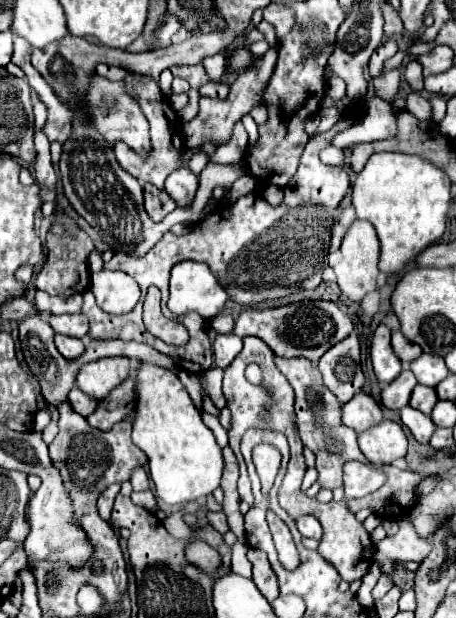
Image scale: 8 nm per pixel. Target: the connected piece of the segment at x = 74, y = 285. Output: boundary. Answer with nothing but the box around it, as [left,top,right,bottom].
[34,209,94,299]

